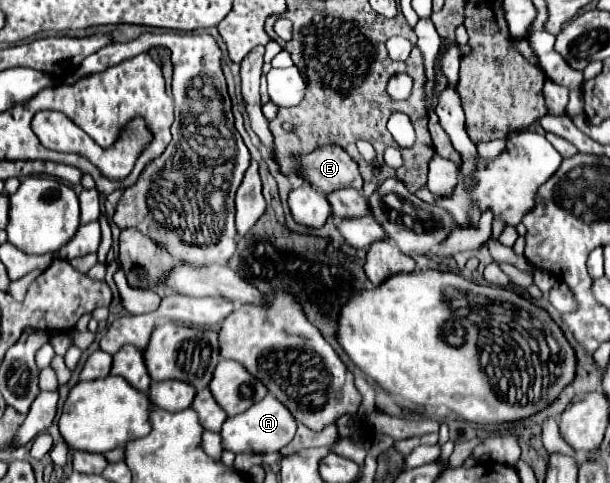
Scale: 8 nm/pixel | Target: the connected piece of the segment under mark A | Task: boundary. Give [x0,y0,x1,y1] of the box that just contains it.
[220,394,296,454]

